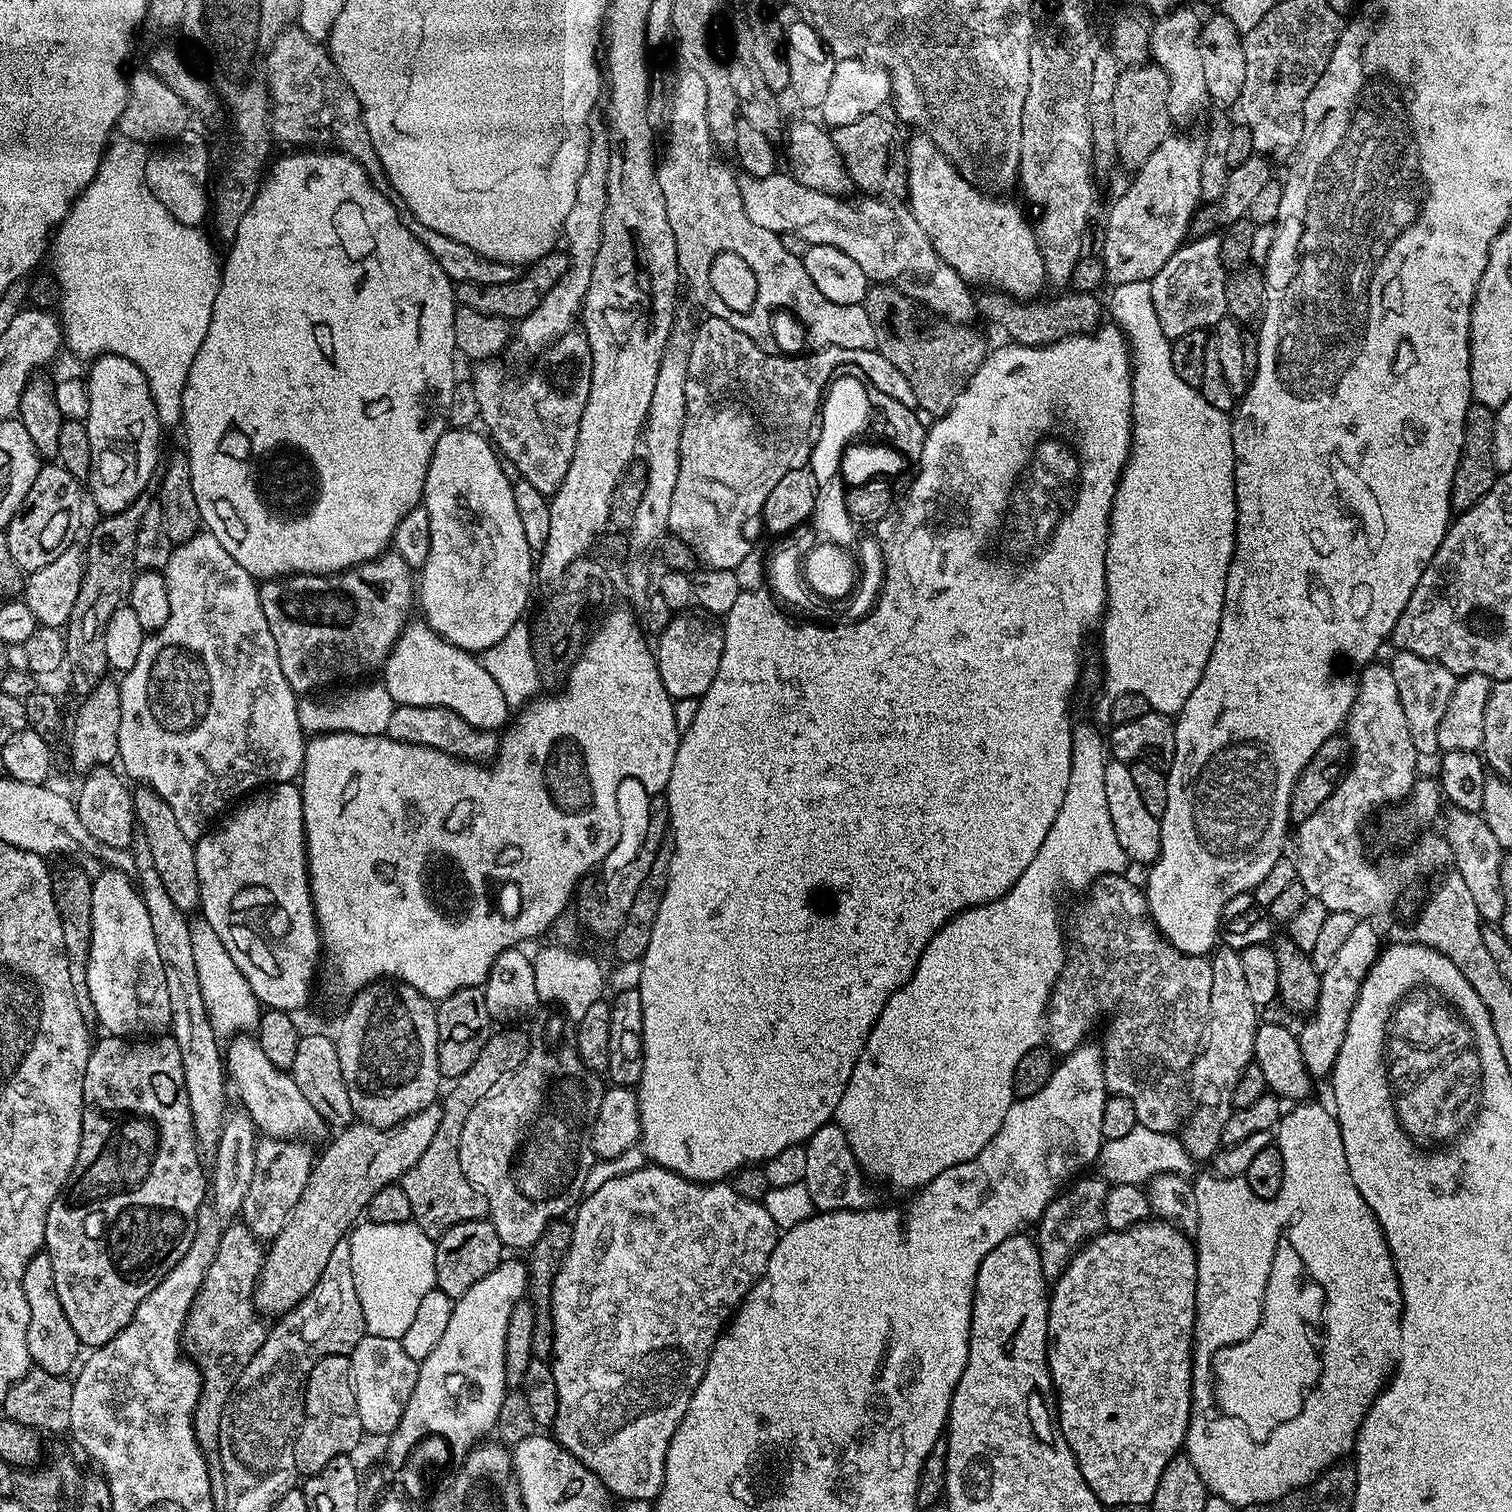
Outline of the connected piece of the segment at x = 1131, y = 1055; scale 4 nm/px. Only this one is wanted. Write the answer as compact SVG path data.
M1117 874L1115 876L1102 876L1099 880L1096 881L1095 884L1092 885L1091 888L1087 889L1086 895L1083 897L1084 900L1084 913L1080 916L1080 924L1076 924L1072 928L1070 928L1070 939L1066 944L1066 959L1064 961L1064 968L1060 972L1060 977L1056 979L1056 987L1052 990L1052 996L1048 1000L1048 1011L1046 1013L1046 1040L1050 1045L1053 1053L1056 1054L1067 1054L1074 1049L1079 1048L1081 1044L1085 1043L1088 1031L1092 1028L1092 1023L1095 1022L1096 1019L1099 1018L1100 1015L1103 1014L1107 1008L1116 1008L1116 1017L1112 1020L1112 1029L1108 1032L1108 1037L1105 1038L1104 1044L1102 1043L1102 1055L1104 1057L1104 1081L1106 1082L1106 1086L1108 1087L1109 1093L1115 1094L1117 1096L1121 1096L1122 1098L1130 1098L1130 1102L1134 1105L1134 1114L1136 1115L1136 1123L1142 1127L1147 1129L1162 1131L1167 1133L1175 1133L1177 1129L1181 1127L1182 1124L1182 1112L1180 1116L1180 1091L1183 1093L1186 1088L1186 1077L1188 1075L1188 1070L1192 1066L1192 1061L1195 1060L1197 1052L1200 1051L1202 1047L1202 1041L1206 1036L1206 1029L1208 1026L1208 1017L1210 1016L1210 966L1212 965L1211 959L1205 958L1203 956L1187 956L1185 952L1178 951L1175 946L1173 946L1170 941L1164 939L1163 936L1157 931L1155 924L1152 921L1151 916L1148 914L1148 899L1144 897L1143 891L1139 887L1135 888L1134 885L1131 884L1130 881L1127 880L1127 875Z

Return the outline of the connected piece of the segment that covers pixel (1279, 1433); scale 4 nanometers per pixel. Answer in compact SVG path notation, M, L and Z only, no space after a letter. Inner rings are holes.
M1300 1102L1283 1113L1278 1127L1274 1132L1275 1147L1280 1149L1282 1162L1284 1163L1284 1181L1282 1190L1270 1201L1258 1198L1254 1190L1250 1190L1245 1185L1243 1179L1225 1180L1218 1178L1216 1173L1205 1171L1205 1180L1195 1181L1194 1187L1198 1198L1198 1230L1194 1237L1194 1247L1196 1249L1196 1265L1198 1266L1198 1282L1196 1283L1196 1325L1192 1335L1192 1402L1190 1418L1188 1419L1188 1429L1184 1439L1183 1451L1194 1462L1194 1470L1198 1470L1198 1475L1202 1477L1202 1482L1207 1486L1209 1493L1226 1498L1237 1510L1246 1510L1251 1504L1265 1504L1271 1500L1282 1498L1290 1494L1296 1488L1301 1488L1304 1484L1311 1484L1321 1472L1328 1471L1337 1463L1339 1456L1344 1456L1353 1451L1356 1446L1356 1431L1360 1429L1360 1424L1364 1421L1364 1415L1370 1410L1374 1398L1379 1394L1384 1385L1390 1379L1390 1373L1394 1367L1394 1360L1400 1346L1400 1315L1404 1307L1402 1306L1402 1294L1400 1293L1400 1283L1396 1277L1396 1267L1392 1261L1392 1255L1388 1249L1386 1238L1380 1229L1380 1223L1376 1220L1376 1215L1366 1206L1366 1202L1358 1196L1358 1186L1354 1186L1354 1178L1350 1178L1350 1166L1346 1166L1346 1150L1342 1146L1342 1134L1336 1121L1335 1115L1328 1112L1320 1104L1313 1102Z

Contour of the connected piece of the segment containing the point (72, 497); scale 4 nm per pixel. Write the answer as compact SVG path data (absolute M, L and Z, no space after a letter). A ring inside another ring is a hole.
M48 462L41 467L40 473L34 478L34 486L30 486L26 498L22 498L6 529L10 554L21 573L42 570L42 566L54 562L54 558L58 558L58 554L73 543L72 535L80 524L80 507L84 500L86 504L82 482L74 478L70 470L58 462Z

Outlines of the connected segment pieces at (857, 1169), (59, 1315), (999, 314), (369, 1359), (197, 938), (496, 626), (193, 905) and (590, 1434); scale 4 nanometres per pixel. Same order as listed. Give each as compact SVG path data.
M829 1122L822 1125L804 1144L804 1149L806 1150L806 1174L803 1184L806 1190L810 1190L812 1207L816 1212L867 1208L873 1203L872 1192L867 1184L869 1181L839 1124Z
M46 1254L34 1257L24 1268L22 1290L30 1306L26 1346L30 1350L33 1365L46 1370L46 1374L67 1377L77 1367L76 1355L82 1352L82 1345L78 1334L74 1334L74 1329L66 1319L66 1310L62 1310L62 1302L58 1302L58 1294L54 1290L54 1266L50 1266L50 1258Z
M984 290L976 296L976 311L981 317L993 320L1002 331L1005 332L1009 341L1034 346L1040 348L1043 344L1053 344L1067 336L1079 336L1081 332L1093 331L1094 326L1101 323L1100 308L1102 312L1102 300L1096 296L1091 296L1088 292L1068 292L1065 296L1056 296L1053 300L1037 298L1034 300L1016 300L1013 296L1006 295L1005 292L995 290Z
M365 1334L350 1353L352 1365L352 1385L354 1398L358 1402L358 1418L362 1418L362 1426L370 1437L387 1438L402 1422L402 1412L406 1410L406 1402L410 1402L410 1394L414 1394L414 1382L418 1382L420 1365L394 1338L378 1338Z
M203 918L192 924L192 945L194 966L198 970L198 986L202 988L202 1002L216 1033L225 1038L251 1033L260 1025L261 1002L254 990L250 990L250 982L242 978L242 970L234 966L234 958L230 958L226 946L222 946L222 938L214 934L214 930Z
M449 427L438 438L432 451L430 466L424 479L424 495L422 506L430 520L430 558L426 558L426 566L418 572L418 608L421 608L422 619L448 644L458 646L473 654L483 654L490 646L502 642L506 634L510 634L510 626L521 623L524 611L528 608L528 595L534 584L534 553L530 542L526 542L526 534L522 530L522 521L518 518L518 509L514 506L514 490L510 481L506 480L500 469L500 459L497 449L487 435L479 436L472 428Z
M140 786L137 789L132 792L132 809L136 812L139 835L146 838L146 846L150 846L150 855L154 857L154 870L158 870L162 886L166 886L170 902L174 902L174 906L178 906L178 910L185 914L192 914L192 911L195 913L200 907L196 845L193 840L186 838L186 834L182 834L178 820L174 818L174 810L170 810L170 806L166 806L164 801L147 787Z
M645 1166L634 1170L630 1174L622 1174L610 1178L610 1182L606 1182L599 1190L587 1193L581 1199L578 1207L575 1209L574 1217L571 1221L572 1226L572 1245L570 1250L554 1282L552 1283L552 1337L554 1338L554 1346L552 1347L552 1373L554 1374L554 1383L558 1386L558 1414L556 1415L556 1423L554 1425L554 1438L561 1446L570 1454L574 1454L574 1458L578 1458L578 1462L582 1462L588 1469L598 1477L599 1480L607 1486L609 1493L613 1497L620 1496L621 1501L626 1500L647 1500L655 1501L664 1489L664 1471L666 1470L666 1450L670 1446L670 1442L674 1438L674 1434L678 1430L678 1426L682 1422L682 1418L686 1414L686 1410L690 1406L690 1398L694 1394L694 1390L698 1386L698 1382L702 1382L704 1371L708 1365L708 1359L712 1353L712 1348L716 1344L716 1339L722 1334L722 1329L727 1321L731 1320L736 1309L740 1307L740 1303L744 1300L744 1296L750 1291L752 1285L763 1276L764 1271L768 1268L770 1262L770 1254L774 1254L774 1246L778 1239L778 1229L774 1218L770 1218L770 1214L764 1209L763 1203L759 1200L747 1200L742 1198L742 1194L738 1194L728 1182L697 1182L695 1180L687 1180L685 1176L680 1176L677 1172L671 1172L665 1168L655 1166Z

